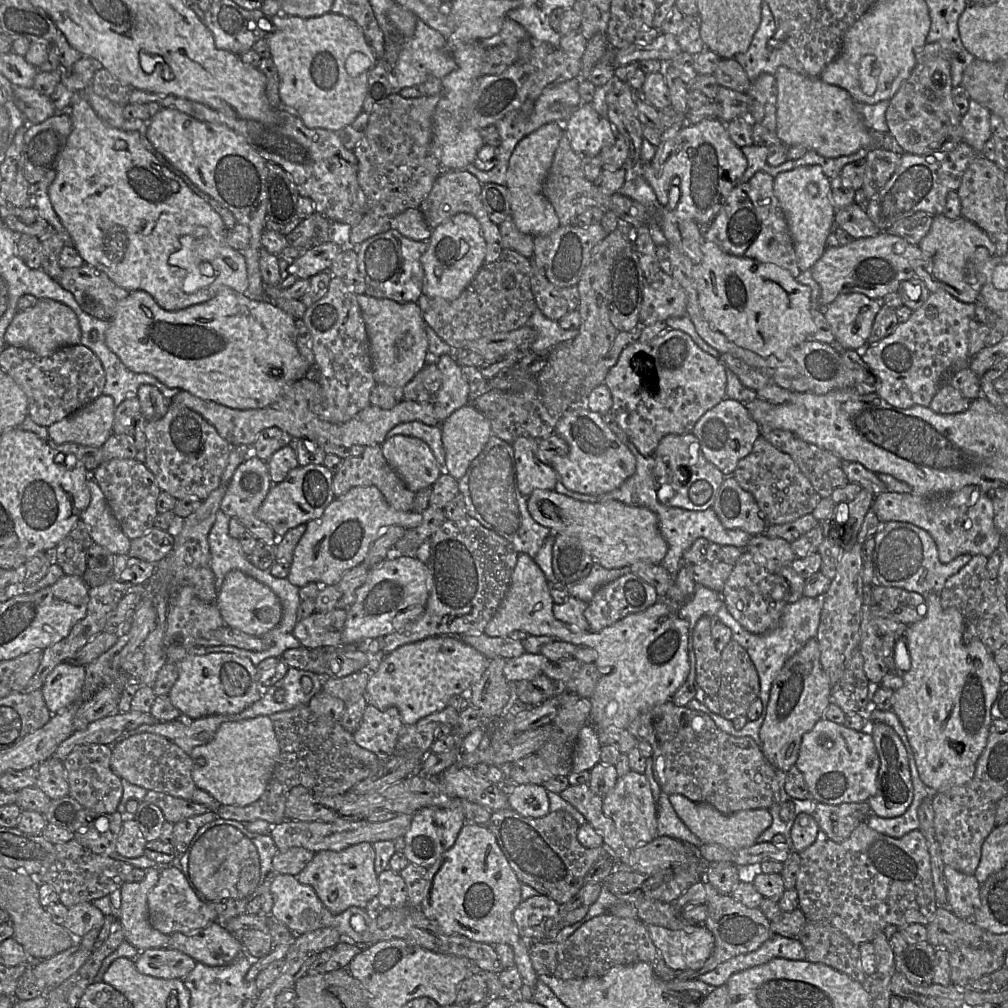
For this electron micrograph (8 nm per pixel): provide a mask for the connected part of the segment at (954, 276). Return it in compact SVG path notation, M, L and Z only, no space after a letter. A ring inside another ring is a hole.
M940 214L933 217L930 230L919 242L918 247L925 256L925 260L915 269L914 275L924 282L929 292L945 290L961 302L975 304L986 276L979 272L976 274L976 283L967 282L967 266L979 247L986 248L990 256L995 256L995 245L987 233L963 217L949 219Z

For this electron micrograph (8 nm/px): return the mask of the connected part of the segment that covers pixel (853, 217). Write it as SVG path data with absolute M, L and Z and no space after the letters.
M856 203L837 210L834 221L853 239L875 236L881 232L867 215L864 206Z

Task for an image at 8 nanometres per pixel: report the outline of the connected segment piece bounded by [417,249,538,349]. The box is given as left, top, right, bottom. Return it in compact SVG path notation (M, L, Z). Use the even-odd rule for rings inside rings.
M503 249L500 256L491 263L484 263L469 285L458 298L446 300L431 298L422 294L418 305L426 325L453 349L460 349L468 342L499 332L508 332L526 325L534 311L538 308L531 289L531 260L511 249Z

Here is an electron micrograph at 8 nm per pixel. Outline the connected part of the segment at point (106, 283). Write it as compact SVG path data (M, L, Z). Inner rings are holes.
M89 264L63 269L58 283L73 294L85 313L100 320L110 320L118 303L129 294Z

